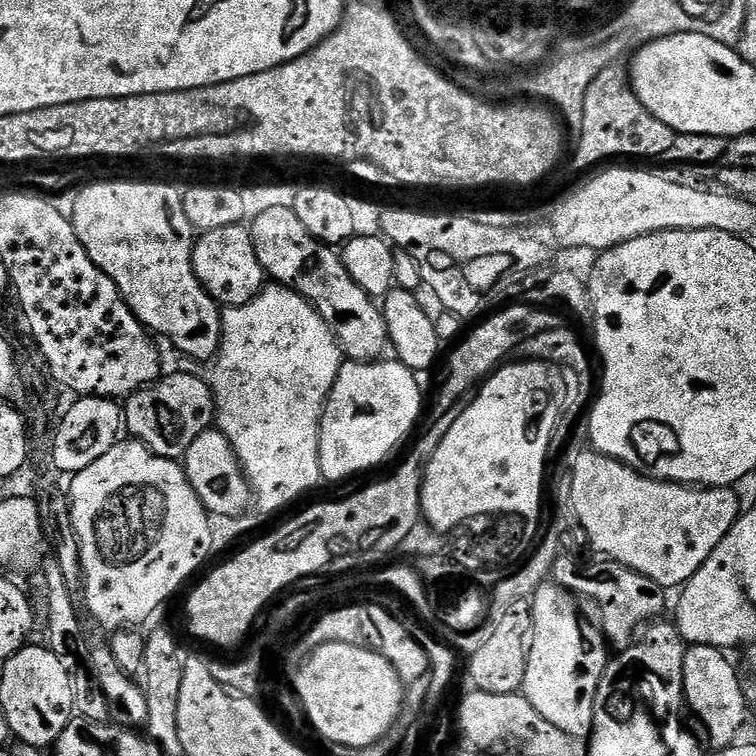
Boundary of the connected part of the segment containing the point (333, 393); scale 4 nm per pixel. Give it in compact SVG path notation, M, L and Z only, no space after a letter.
M395 358L341 363L320 419L320 474L325 481L344 480L355 472L378 467L411 434L420 416L420 384L416 380L417 373Z

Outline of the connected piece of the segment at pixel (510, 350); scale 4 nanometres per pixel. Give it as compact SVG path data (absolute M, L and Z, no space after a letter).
M527 302L512 304L509 308L494 313L489 320L482 321L468 337L465 335L455 345L457 348L448 356L448 377L444 380L444 396L448 400L452 400L448 402L463 401L477 385L487 380L497 368L501 367L515 353L516 348L521 346L522 342L526 342L528 338L542 334L543 331L561 327L562 320L558 313L544 311L548 310Z

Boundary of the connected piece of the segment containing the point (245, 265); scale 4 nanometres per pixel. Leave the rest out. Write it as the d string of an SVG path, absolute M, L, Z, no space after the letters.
M244 224L199 233L192 246L194 274L221 306L233 308L250 302L266 286L266 273L254 250L251 231Z

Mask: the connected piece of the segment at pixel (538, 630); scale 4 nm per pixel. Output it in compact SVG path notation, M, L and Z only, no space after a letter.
M556 582L543 583L531 597L532 634L522 695L550 722L571 736L591 737L594 702L610 659L604 629L588 617L581 597Z

